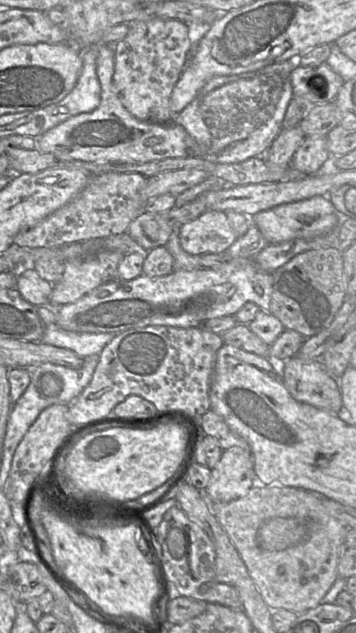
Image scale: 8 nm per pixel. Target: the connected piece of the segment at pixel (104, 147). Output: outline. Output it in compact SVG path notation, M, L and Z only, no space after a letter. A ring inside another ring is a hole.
M115 44L93 46L98 48L97 75L101 84L101 102L93 111L70 117L49 129L38 139L38 149L64 159L97 163L147 163L166 158L201 157L207 155L207 148L201 146L181 125L150 123L134 117L122 104L116 93L113 74L115 70Z

